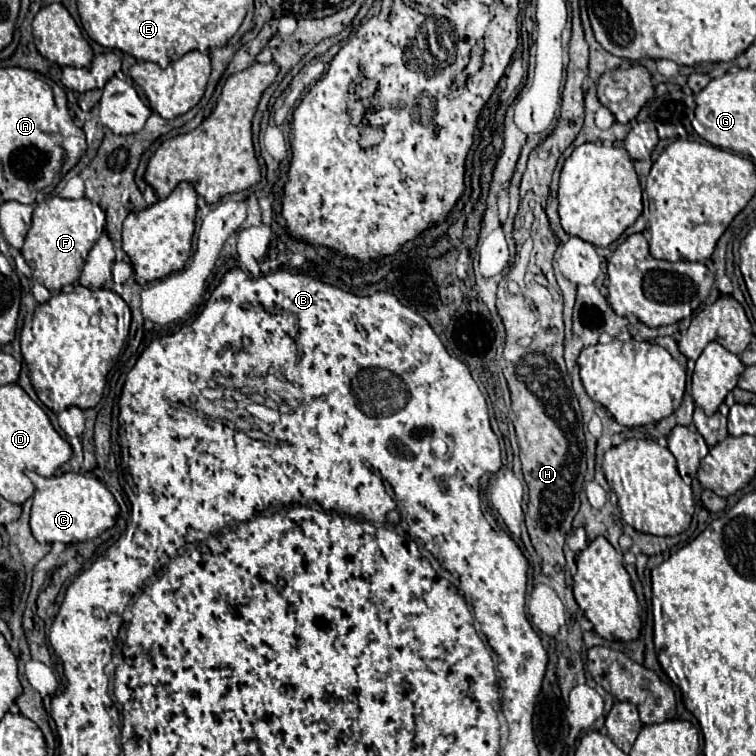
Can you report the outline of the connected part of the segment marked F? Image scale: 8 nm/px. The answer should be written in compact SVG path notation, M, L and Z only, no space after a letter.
M53 196L45 202L39 202L33 210L33 226L27 232L21 248L25 262L33 270L33 278L49 292L59 292L73 284L81 276L85 258L104 231L105 223L103 209L87 198L70 200Z

